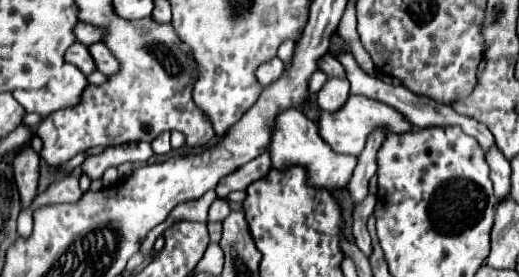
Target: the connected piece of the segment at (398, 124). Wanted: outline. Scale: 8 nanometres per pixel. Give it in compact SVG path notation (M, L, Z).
M351 95L349 101L343 105L343 109L339 109L337 113L323 111L319 117L319 135L323 137L325 143L329 143L329 147L335 153L343 153L343 155L359 157L361 151L365 149L367 137L371 135L371 131L377 131L377 129L385 129L387 133L407 133L413 129L413 125L387 103L375 101L363 95Z

